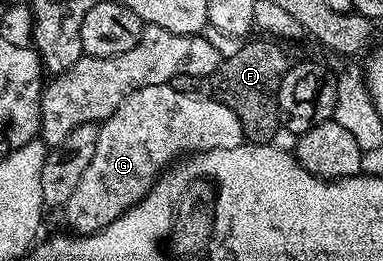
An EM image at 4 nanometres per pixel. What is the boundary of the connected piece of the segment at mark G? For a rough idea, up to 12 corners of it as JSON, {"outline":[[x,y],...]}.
{"outline":[[151,85],[97,129],[63,214],[94,235],[177,151],[233,147],[239,117]]}

